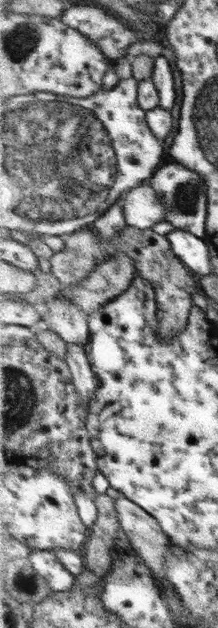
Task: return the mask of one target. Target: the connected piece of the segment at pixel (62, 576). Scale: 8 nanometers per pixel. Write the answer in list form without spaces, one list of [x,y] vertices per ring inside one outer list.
[[[24,551],[32,563],[34,572],[41,574],[54,592],[69,591],[74,588],[76,576],[58,562],[53,551]]]

